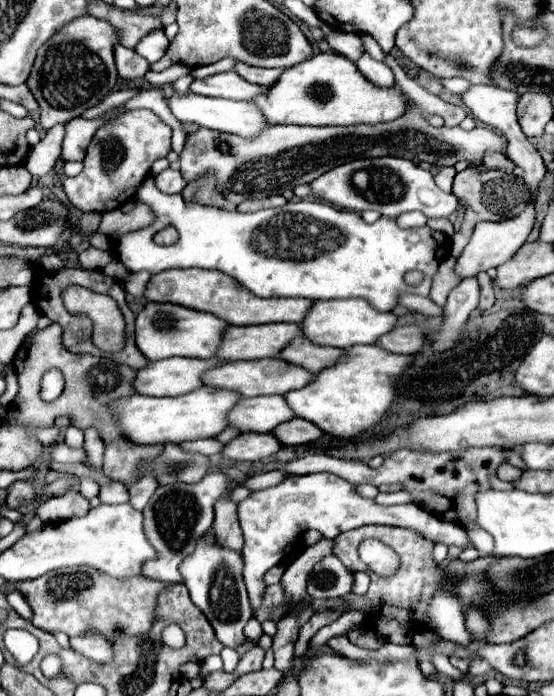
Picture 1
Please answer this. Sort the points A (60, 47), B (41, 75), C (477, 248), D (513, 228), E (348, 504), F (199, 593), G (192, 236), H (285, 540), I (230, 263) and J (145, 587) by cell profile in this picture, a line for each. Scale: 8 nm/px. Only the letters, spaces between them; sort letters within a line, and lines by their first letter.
A B
C D
E H
F
G I
J

